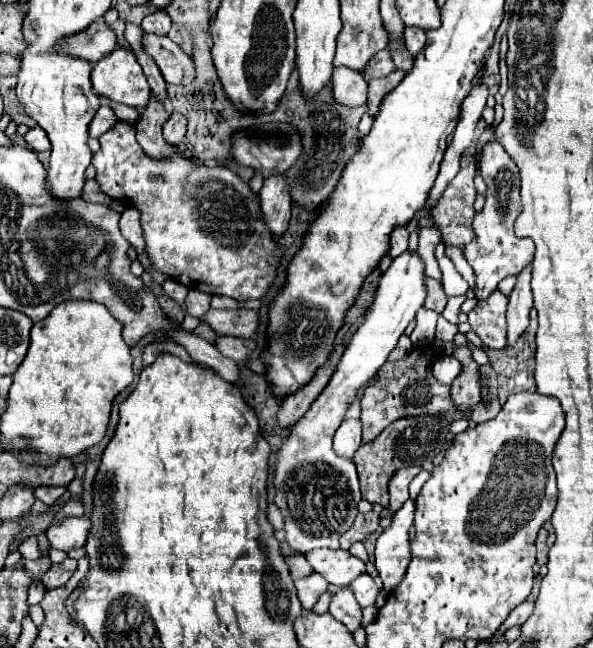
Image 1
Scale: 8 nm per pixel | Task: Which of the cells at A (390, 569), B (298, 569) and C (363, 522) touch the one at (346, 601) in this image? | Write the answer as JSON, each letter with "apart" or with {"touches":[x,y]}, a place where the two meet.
{"A":"apart","B":"apart","C":"apart"}

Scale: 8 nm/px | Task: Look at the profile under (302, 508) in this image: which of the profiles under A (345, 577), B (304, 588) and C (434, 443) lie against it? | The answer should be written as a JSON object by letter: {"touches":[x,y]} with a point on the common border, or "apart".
{"A":{"touches":[322,547]},"B":"apart","C":{"touches":[357,477]}}

